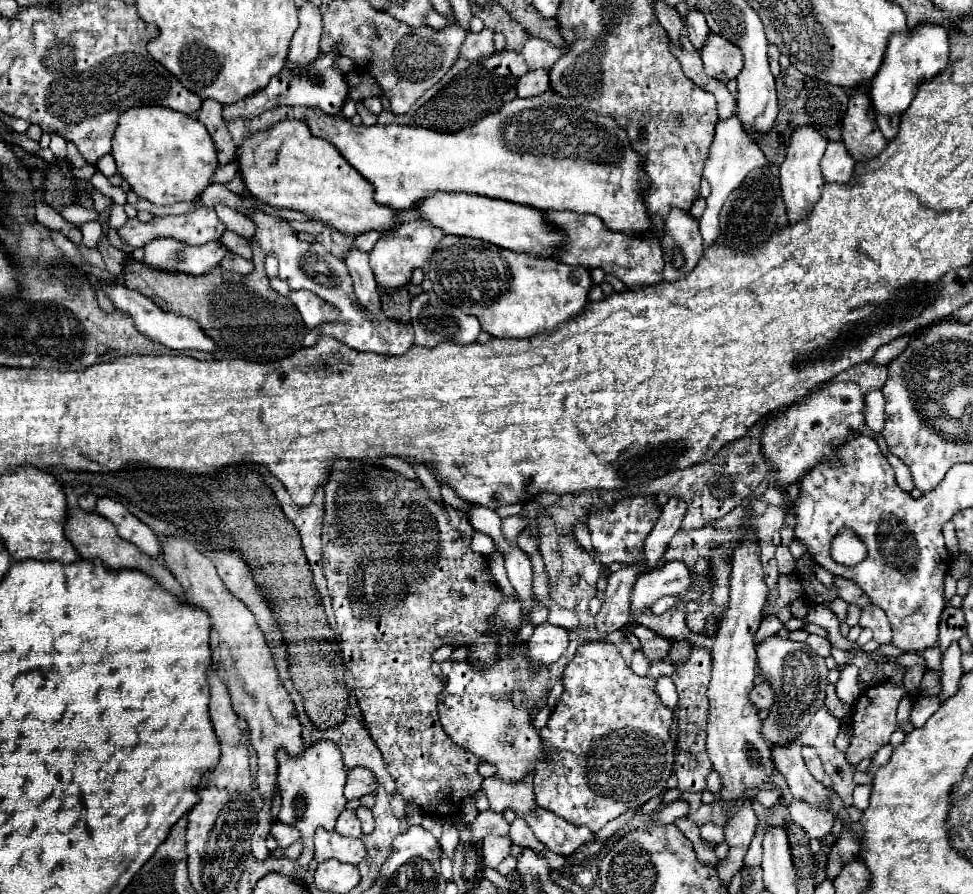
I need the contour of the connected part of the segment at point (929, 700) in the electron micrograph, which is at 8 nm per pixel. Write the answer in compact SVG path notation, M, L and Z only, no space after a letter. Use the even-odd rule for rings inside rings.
M920 695L911 708L910 719L914 727L922 727L939 706L940 701L937 697Z

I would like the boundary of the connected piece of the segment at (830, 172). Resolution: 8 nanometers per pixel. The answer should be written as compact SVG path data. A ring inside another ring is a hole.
M828 142L826 154L820 162L826 184L848 184L854 172L854 158L848 154L842 142Z

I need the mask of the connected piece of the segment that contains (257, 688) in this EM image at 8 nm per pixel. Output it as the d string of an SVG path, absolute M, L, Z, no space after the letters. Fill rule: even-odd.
M166 538L162 544L162 552L164 552L164 562L168 570L182 584L188 602L210 614L212 628L218 632L218 654L220 654L220 664L228 676L228 692L232 698L234 712L248 722L250 742L258 756L256 784L264 798L264 808L260 812L258 828L252 837L251 850L257 861L264 861L270 855L270 851L266 848L266 836L270 834L270 824L272 824L270 800L272 800L272 792L276 790L274 754L278 748L284 748L290 754L300 754L300 750L304 750L300 722L298 722L294 704L278 678L270 646L262 630L258 628L254 614L248 610L248 606L226 590L212 562L204 554L200 554L190 542L182 538Z

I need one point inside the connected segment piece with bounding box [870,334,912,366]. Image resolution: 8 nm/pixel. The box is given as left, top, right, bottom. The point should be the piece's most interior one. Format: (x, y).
(888, 351)

